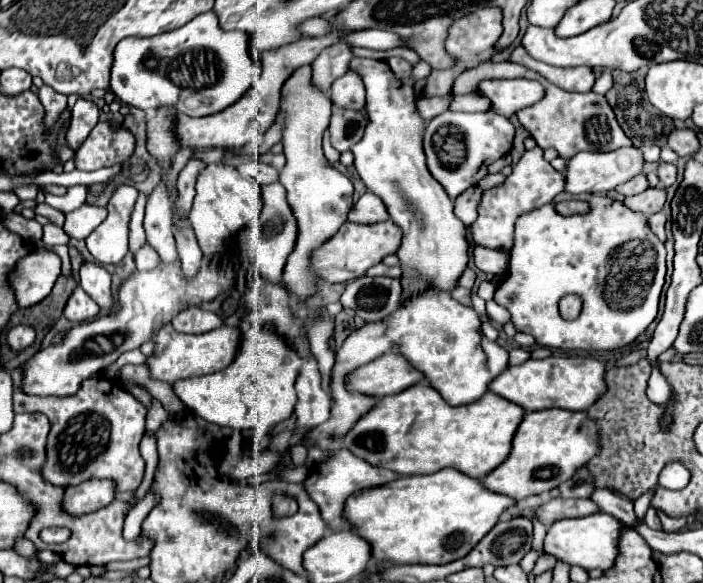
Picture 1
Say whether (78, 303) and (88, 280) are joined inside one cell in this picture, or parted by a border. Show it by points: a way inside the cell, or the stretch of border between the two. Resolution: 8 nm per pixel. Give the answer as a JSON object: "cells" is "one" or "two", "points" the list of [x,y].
{"cells":"two","points":[[78,285],[89,296],[91,296],[91,298],[93,298],[93,300],[99,305],[99,308],[102,309]]}

